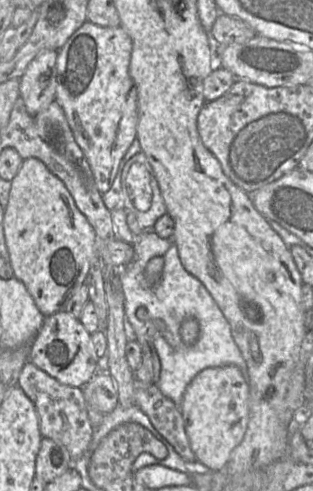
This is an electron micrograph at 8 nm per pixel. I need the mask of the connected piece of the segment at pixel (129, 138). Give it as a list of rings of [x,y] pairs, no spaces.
[[[86,21],[57,52],[55,100],[66,116],[74,139],[88,160],[96,187],[107,193],[118,175],[121,161],[137,138],[137,88],[129,74],[132,40],[121,27],[101,27]]]

